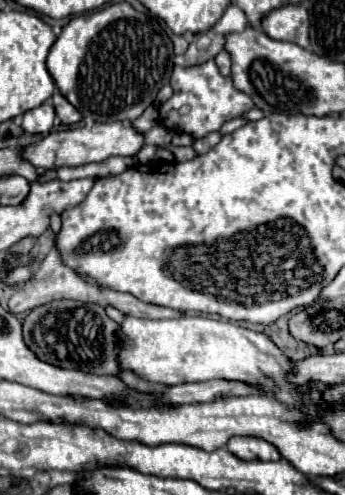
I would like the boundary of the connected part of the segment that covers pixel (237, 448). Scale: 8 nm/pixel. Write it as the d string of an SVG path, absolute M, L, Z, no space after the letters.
M232 437L228 441L228 449L230 453L234 453L236 457L242 457L244 461L252 461L252 459L278 461L280 459L278 449L260 437Z

